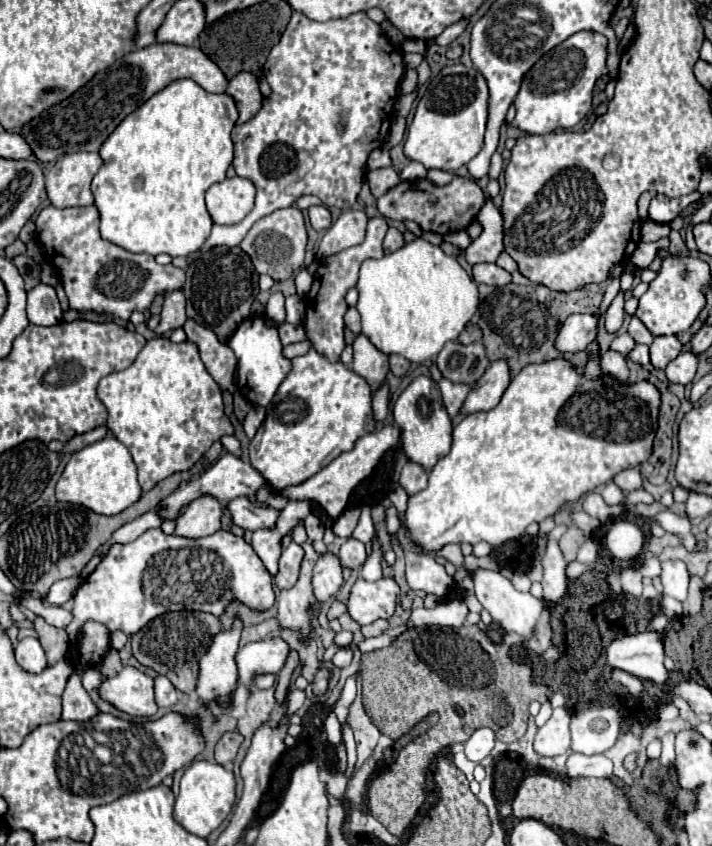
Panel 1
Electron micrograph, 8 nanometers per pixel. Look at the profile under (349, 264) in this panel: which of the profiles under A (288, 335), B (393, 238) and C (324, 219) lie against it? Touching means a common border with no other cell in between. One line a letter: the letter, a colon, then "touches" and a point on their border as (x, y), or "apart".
A: touches (301, 341)
B: touches (383, 239)
C: apart

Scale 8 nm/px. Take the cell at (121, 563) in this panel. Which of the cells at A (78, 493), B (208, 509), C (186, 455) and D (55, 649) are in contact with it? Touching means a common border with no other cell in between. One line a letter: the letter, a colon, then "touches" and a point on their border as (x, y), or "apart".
A: apart
B: touches (196, 538)
C: apart
D: touches (68, 635)

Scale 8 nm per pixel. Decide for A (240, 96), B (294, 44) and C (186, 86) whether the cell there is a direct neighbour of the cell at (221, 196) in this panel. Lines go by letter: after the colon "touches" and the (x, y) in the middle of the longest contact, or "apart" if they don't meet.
A: apart
B: touches (253, 205)
C: touches (205, 201)

